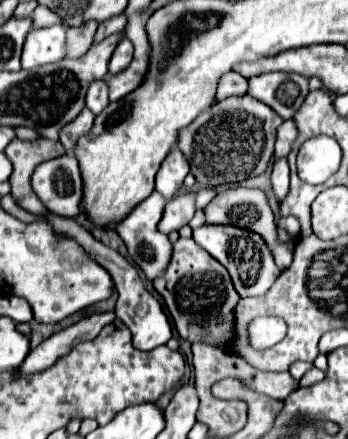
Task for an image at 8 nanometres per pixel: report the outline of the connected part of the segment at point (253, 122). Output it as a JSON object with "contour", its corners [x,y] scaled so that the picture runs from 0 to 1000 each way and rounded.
{"contour":[[[664,219],[612,237],[583,264],[566,264],[555,282],[526,292],[514,314],[514,342],[549,378],[549,396],[589,428],[624,428],[635,419],[675,419],[710,405],[750,401],[779,360],[790,333],[790,305],[813,269],[767,237],[704,219]]]}

